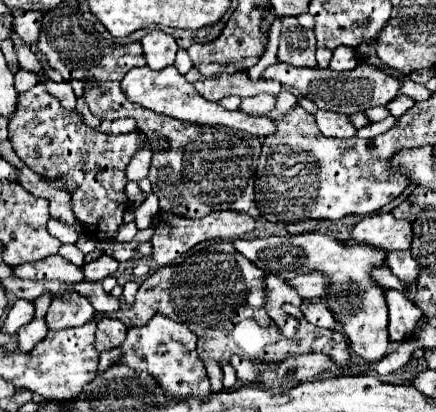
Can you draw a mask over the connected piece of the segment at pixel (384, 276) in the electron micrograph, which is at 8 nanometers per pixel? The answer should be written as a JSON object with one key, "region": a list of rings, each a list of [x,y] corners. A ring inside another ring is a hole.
{"region":[[[379,268],[377,272],[373,272],[373,278],[381,284],[381,286],[385,286],[385,288],[395,288],[395,290],[403,290],[405,292],[405,296],[409,294],[405,288],[401,288],[401,282],[397,280],[397,276],[393,276],[393,272],[389,270],[389,268]]]}

